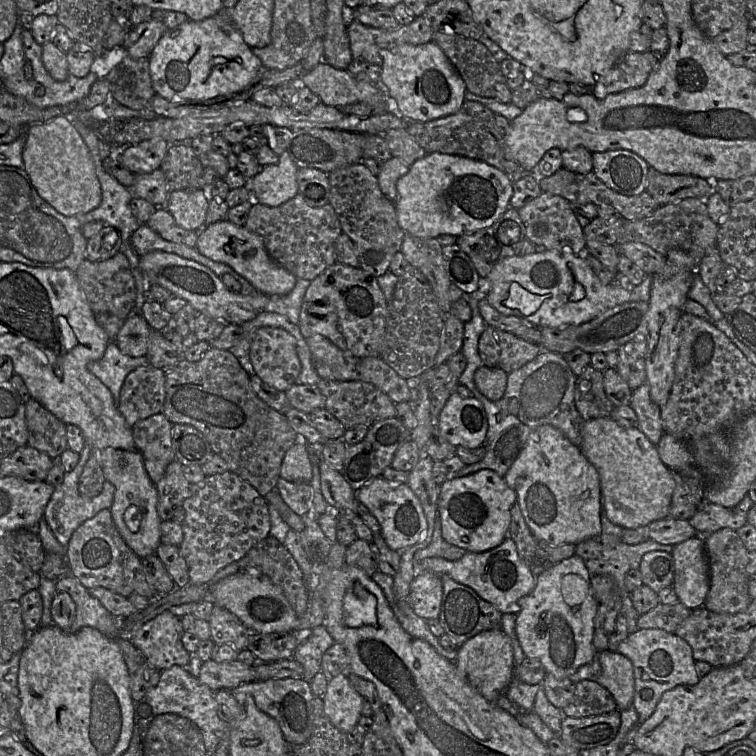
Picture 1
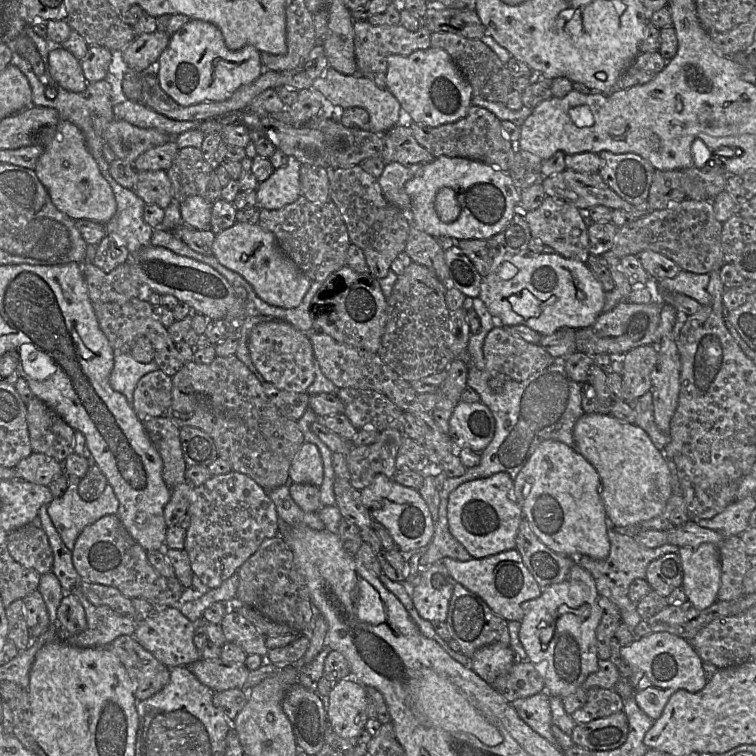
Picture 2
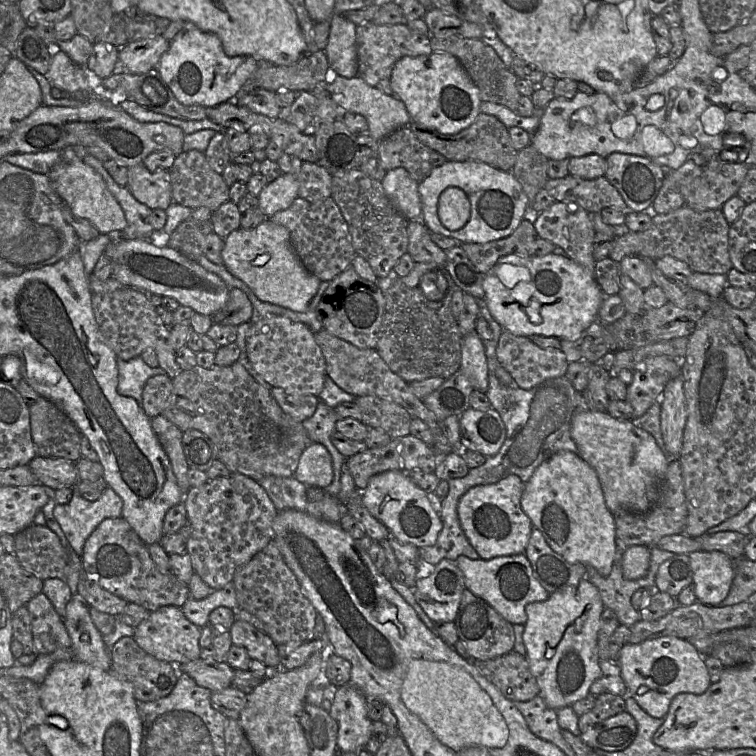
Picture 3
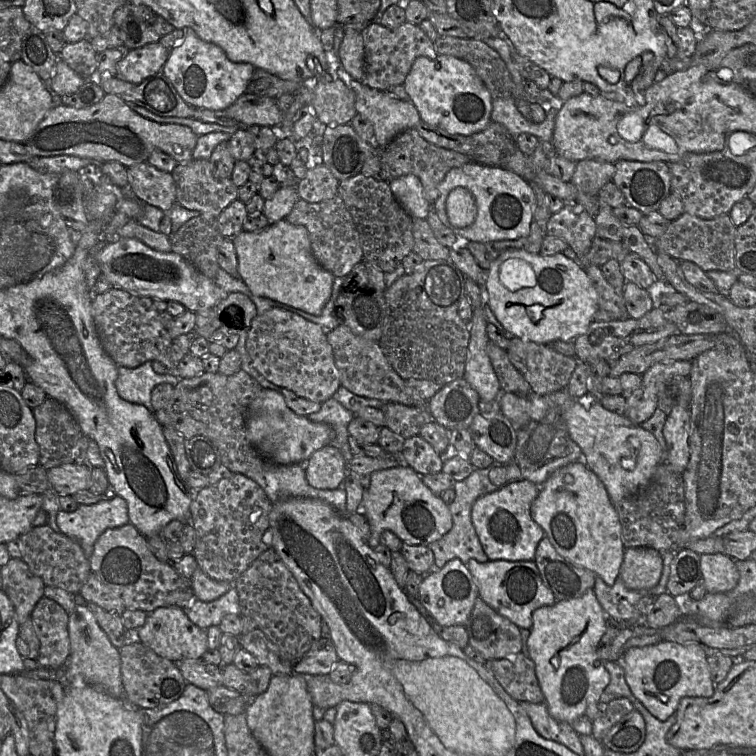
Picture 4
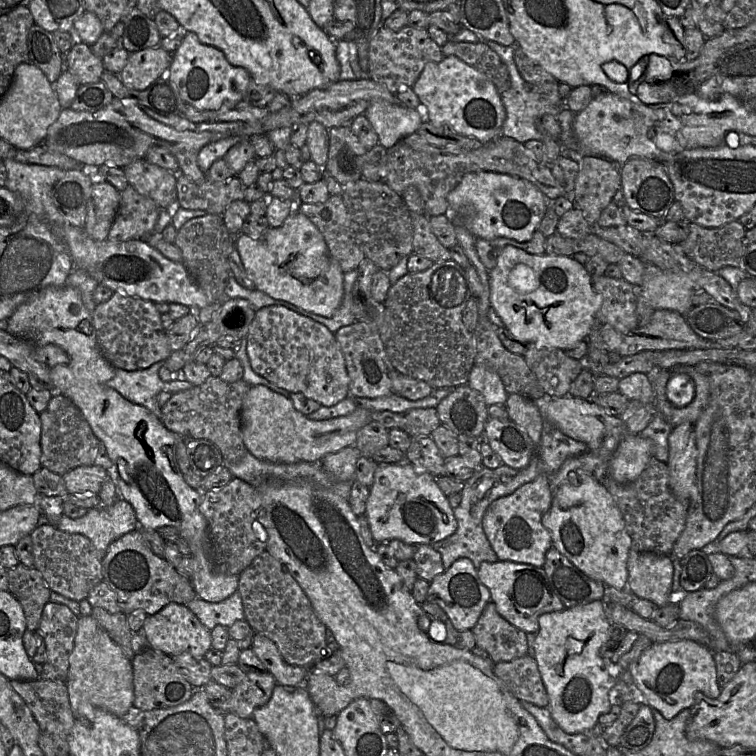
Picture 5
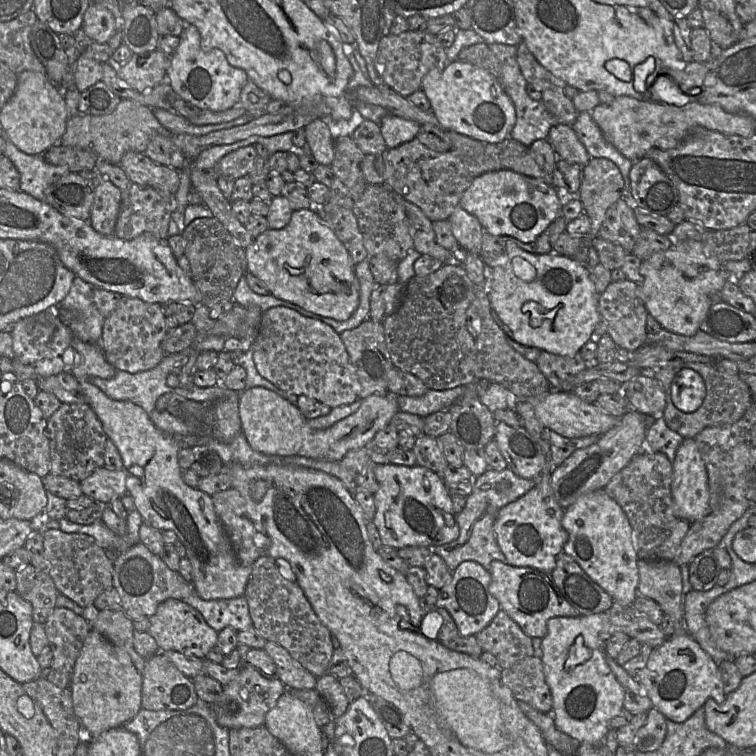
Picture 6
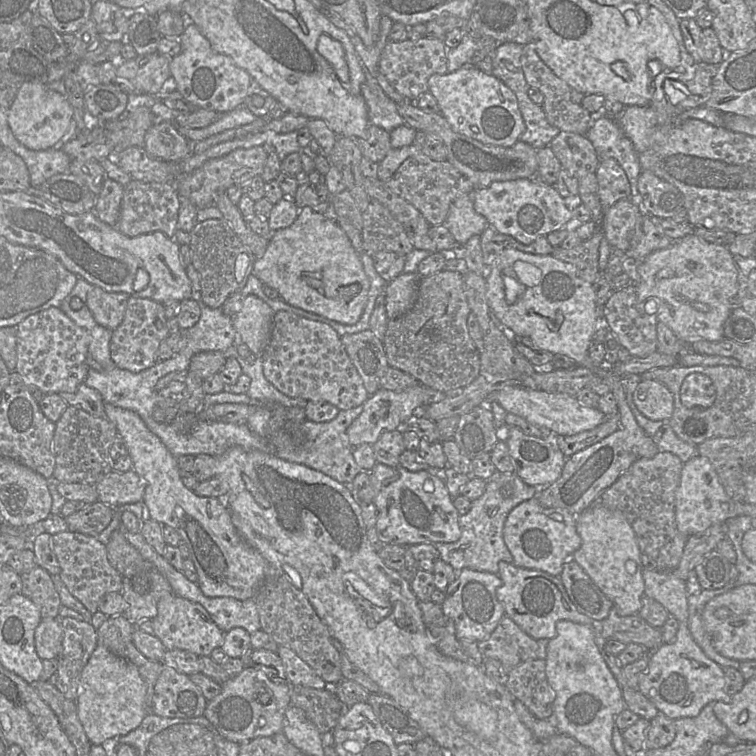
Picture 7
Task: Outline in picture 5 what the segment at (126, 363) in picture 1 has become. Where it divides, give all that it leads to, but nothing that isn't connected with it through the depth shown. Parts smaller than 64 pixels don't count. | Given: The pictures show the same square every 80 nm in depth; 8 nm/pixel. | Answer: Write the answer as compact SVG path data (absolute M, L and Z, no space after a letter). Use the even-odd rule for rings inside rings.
M161 361L142 370L116 369L115 376L106 385L132 403L146 407L160 419L161 408L157 404L157 395L162 391L174 394L193 386L187 380L163 381L159 377L159 369L164 365L165 362Z

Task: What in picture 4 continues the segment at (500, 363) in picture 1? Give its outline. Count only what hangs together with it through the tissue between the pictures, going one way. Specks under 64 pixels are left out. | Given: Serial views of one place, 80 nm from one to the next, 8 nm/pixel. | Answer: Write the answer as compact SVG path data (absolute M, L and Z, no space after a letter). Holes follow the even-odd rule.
M513 337L505 350L510 362L530 384L532 393L547 395L567 388L579 363L550 345Z

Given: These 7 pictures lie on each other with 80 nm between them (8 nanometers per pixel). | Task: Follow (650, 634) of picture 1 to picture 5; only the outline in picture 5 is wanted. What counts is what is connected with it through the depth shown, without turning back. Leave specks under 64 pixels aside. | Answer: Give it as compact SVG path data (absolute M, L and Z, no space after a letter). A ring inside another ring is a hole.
M677 640L653 643L639 658L628 667L633 683L643 693L647 704L652 709L658 710L667 720L674 718L684 709L689 709L695 704L695 695L703 693L709 698L720 696L721 687L717 681L716 665L713 651L693 640Z

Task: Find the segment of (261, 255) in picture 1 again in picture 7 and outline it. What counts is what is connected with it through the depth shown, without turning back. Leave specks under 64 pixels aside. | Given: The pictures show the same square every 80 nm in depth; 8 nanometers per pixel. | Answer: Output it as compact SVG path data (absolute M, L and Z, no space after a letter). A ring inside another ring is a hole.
M310 207L300 208L297 218L289 227L269 236L266 251L255 260L252 274L276 290L289 305L345 325L358 322L367 303L370 288L361 255L355 251L346 233L334 219L314 212Z

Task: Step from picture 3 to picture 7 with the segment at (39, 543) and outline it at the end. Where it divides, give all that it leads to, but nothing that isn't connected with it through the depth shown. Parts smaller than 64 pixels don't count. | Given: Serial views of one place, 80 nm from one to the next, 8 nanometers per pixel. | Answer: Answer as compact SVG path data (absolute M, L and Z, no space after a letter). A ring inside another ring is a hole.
M65 531L52 535L53 550L59 562L61 580L68 591L79 600L86 609L94 614L99 608L103 595L121 592L122 576L110 564L106 545L96 537L78 532Z

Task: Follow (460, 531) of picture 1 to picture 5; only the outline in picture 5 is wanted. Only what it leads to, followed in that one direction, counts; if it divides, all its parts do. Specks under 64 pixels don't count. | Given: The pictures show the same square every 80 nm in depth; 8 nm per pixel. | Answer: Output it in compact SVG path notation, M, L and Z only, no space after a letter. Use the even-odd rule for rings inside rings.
M540 473L535 480L490 504L484 514L482 526L498 560L543 567L546 552L553 543L550 532L542 524L542 516L550 509L552 498L550 475Z

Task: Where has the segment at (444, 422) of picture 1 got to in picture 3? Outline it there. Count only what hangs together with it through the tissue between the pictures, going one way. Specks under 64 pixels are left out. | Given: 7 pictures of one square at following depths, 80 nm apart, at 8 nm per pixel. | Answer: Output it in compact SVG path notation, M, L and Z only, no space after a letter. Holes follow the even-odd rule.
M468 408L459 416L461 445L464 450L495 455L506 438L506 427L493 408L483 411Z

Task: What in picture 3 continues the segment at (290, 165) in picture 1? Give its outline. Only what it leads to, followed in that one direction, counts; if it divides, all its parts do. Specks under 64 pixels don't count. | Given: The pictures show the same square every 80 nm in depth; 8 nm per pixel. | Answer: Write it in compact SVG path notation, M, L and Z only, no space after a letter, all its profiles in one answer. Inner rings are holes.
M291 156L292 172L282 173L267 183L258 195L259 209L268 218L291 206L298 197L299 172L302 160Z

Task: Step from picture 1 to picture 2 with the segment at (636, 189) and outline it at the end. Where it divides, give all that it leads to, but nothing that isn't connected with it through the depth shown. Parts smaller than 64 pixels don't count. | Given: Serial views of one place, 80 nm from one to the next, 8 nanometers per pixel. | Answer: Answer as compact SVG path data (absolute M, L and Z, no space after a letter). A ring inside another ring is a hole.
M602 151L598 155L602 161L598 174L613 191L633 205L648 201L656 169L647 160L635 153Z

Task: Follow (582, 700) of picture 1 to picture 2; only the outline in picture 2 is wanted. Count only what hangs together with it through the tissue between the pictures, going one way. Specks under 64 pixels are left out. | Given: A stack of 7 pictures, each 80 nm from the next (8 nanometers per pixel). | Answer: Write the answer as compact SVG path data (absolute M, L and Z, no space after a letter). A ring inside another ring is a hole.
M590 688L584 706L571 714L578 723L587 723L623 710L624 699L613 689Z

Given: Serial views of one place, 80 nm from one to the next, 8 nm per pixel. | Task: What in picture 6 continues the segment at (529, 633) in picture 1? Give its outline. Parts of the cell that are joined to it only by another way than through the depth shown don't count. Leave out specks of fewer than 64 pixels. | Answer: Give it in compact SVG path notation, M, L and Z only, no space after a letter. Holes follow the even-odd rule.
M607 612L577 617L552 617L547 621L547 634L542 638L542 663L545 680L553 699L554 723L563 733L580 743L602 746L610 730L610 720L624 707L624 691L605 661L605 642L611 634Z

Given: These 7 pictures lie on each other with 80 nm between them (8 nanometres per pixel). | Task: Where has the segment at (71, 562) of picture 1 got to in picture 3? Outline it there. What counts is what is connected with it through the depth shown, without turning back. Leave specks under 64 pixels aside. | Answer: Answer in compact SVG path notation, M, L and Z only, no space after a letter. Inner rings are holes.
M108 518L103 520L91 533L85 542L81 556L83 571L98 583L102 588L112 594L143 606L149 612L154 612L162 607L182 607L190 598L188 584L180 581L172 572L163 573L151 559L148 546L140 539L131 525L124 518Z

